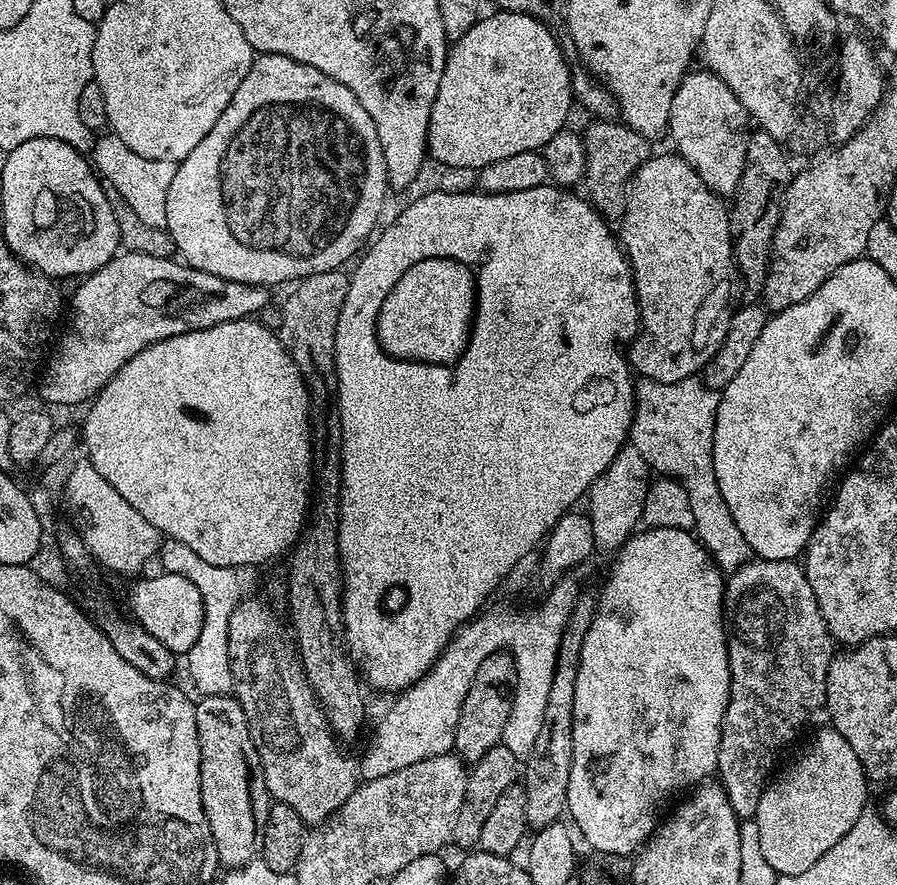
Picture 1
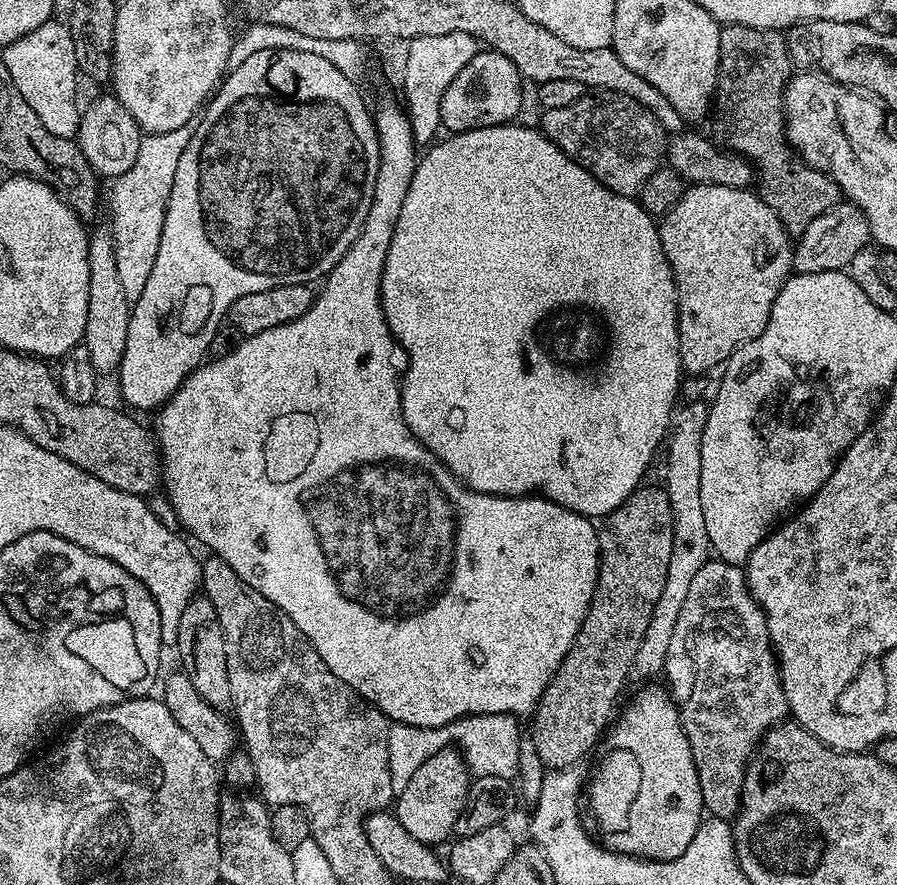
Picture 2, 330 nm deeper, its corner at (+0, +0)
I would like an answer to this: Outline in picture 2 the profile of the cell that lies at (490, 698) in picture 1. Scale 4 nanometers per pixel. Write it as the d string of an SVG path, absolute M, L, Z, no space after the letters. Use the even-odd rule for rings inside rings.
M455 747L443 748L441 752L434 754L434 758L426 758L426 762L418 766L417 772L410 777L410 782L406 782L404 789L395 797L394 815L398 818L398 822L402 822L410 838L418 838L418 842L423 844L440 846L448 835L451 837L456 831L458 814L466 802L469 783L470 773L463 755Z

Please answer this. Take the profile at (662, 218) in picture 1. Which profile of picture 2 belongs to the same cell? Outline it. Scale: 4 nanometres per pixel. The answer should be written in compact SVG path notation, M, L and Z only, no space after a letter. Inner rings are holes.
M694 184L685 187L682 198L659 221L660 245L672 267L672 277L676 283L676 317L678 318L678 346L680 347L680 366L685 373L700 376L711 368L719 369L721 365L733 356L746 342L758 338L762 330L766 330L766 322L770 318L772 303L778 298L781 286L793 271L792 249L793 241L787 230L778 222L774 210L762 202L762 198L755 191L748 188L735 188L734 186L710 186L709 184Z

